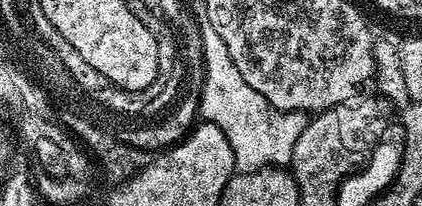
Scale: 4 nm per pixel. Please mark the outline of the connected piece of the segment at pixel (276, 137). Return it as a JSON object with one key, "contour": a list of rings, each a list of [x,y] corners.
{"contour":[[[205,17],[197,20],[199,35],[202,38],[202,92],[200,115],[205,122],[216,125],[228,137],[228,145],[232,145],[232,157],[235,168],[239,172],[255,171],[261,167],[285,168],[289,164],[296,141],[300,141],[300,133],[304,133],[308,122],[307,112],[281,111],[273,107],[252,85],[240,77],[240,69],[232,65],[232,57],[228,57],[228,49],[216,29],[212,29],[212,21]]]}

